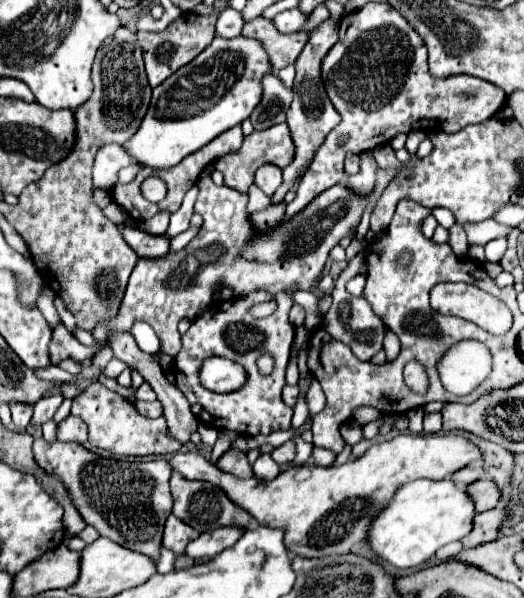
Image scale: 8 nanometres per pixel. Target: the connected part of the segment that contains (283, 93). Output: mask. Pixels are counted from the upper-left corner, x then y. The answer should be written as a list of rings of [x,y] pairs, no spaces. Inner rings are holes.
[[[273,73],[263,75],[261,87],[263,87],[261,103],[251,113],[253,127],[267,129],[267,127],[273,127],[277,123],[285,123],[285,111],[291,105],[293,91],[287,89],[283,85],[283,81]]]

